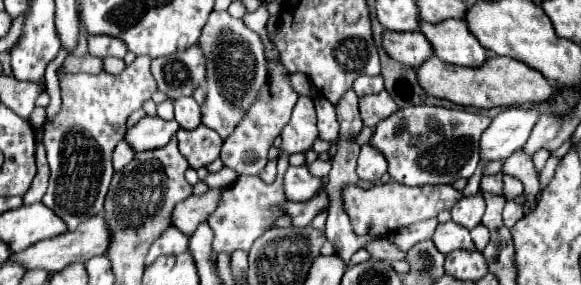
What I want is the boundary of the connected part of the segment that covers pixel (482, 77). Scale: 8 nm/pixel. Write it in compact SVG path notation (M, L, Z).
M432 56L416 70L416 76L418 84L424 88L428 96L444 98L458 106L476 106L476 108L522 106L526 102L546 102L554 92L552 84L538 70L506 56L492 56L478 68L452 66Z

